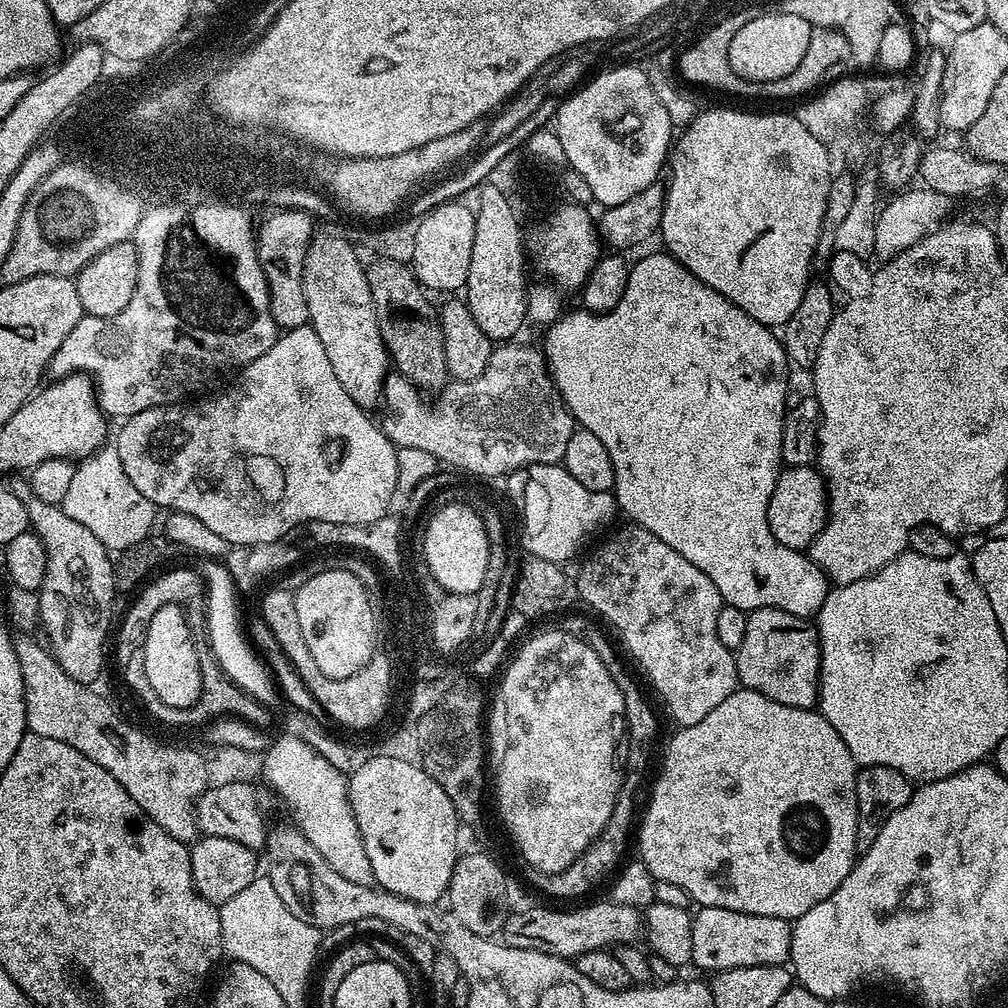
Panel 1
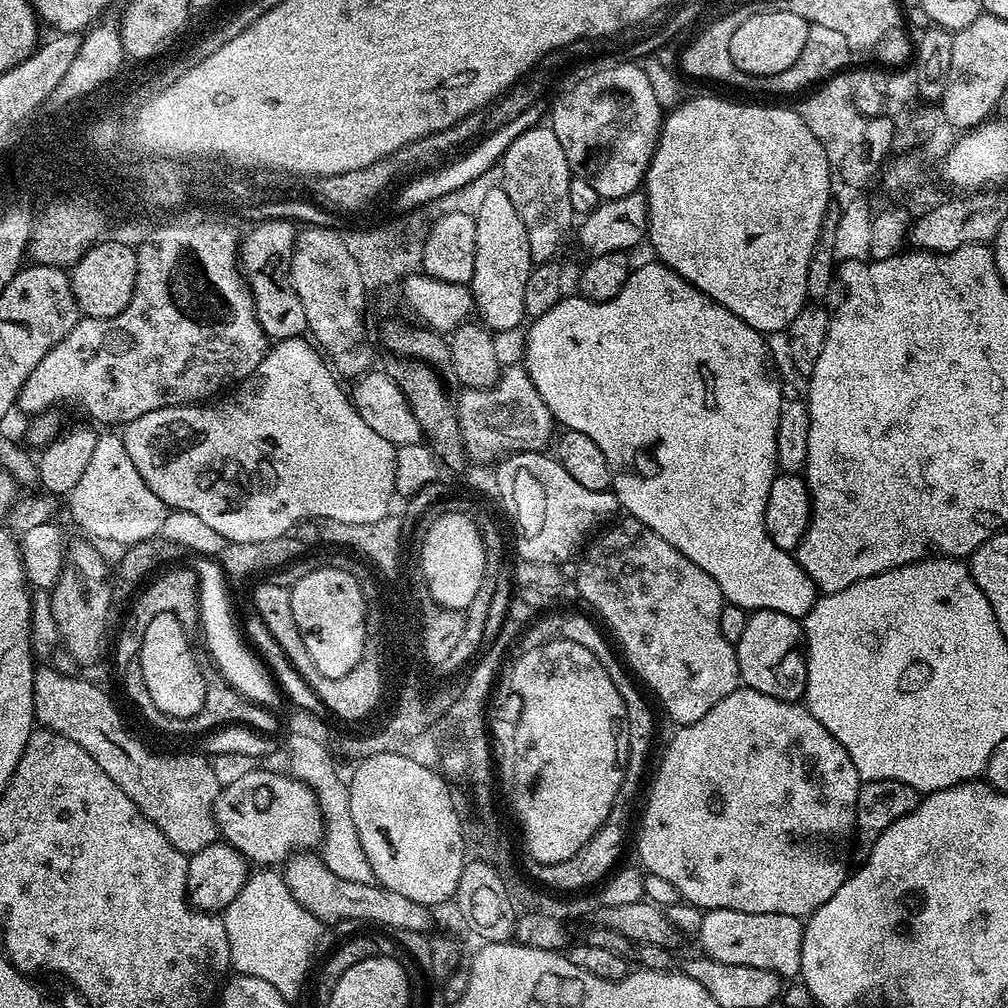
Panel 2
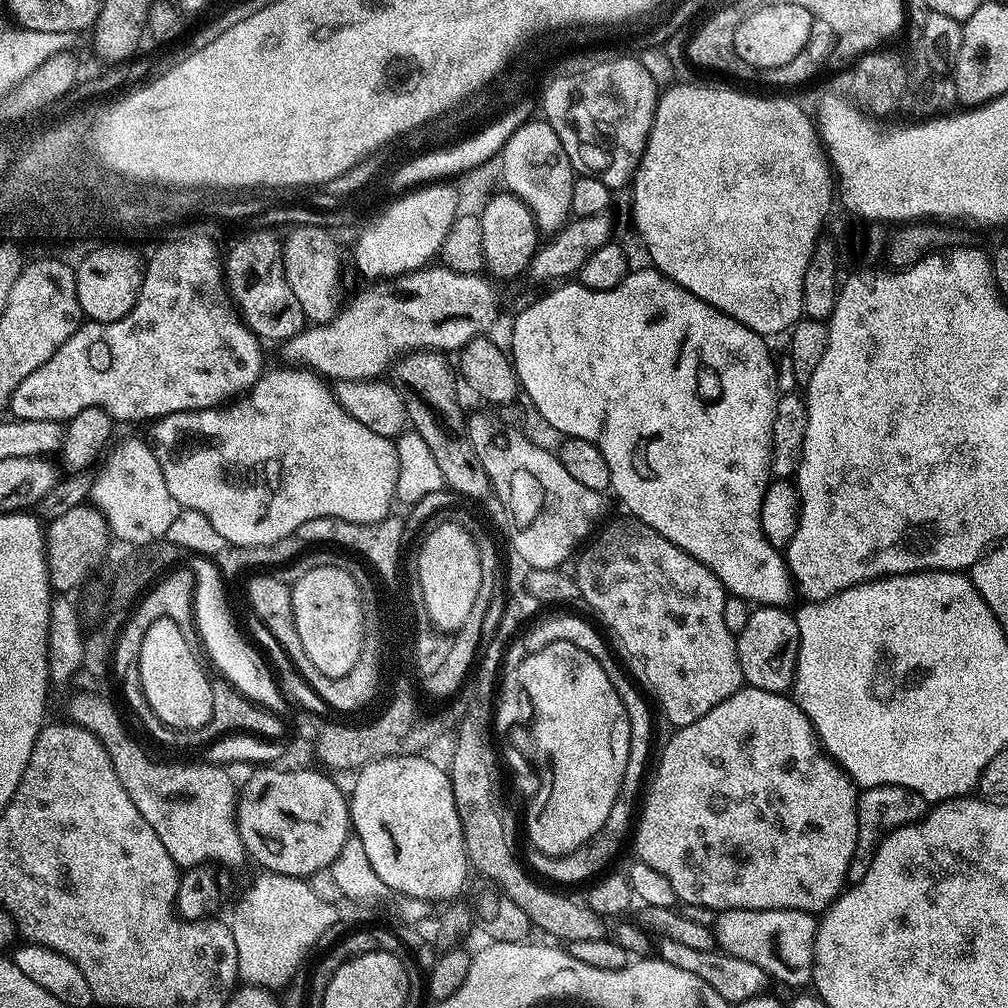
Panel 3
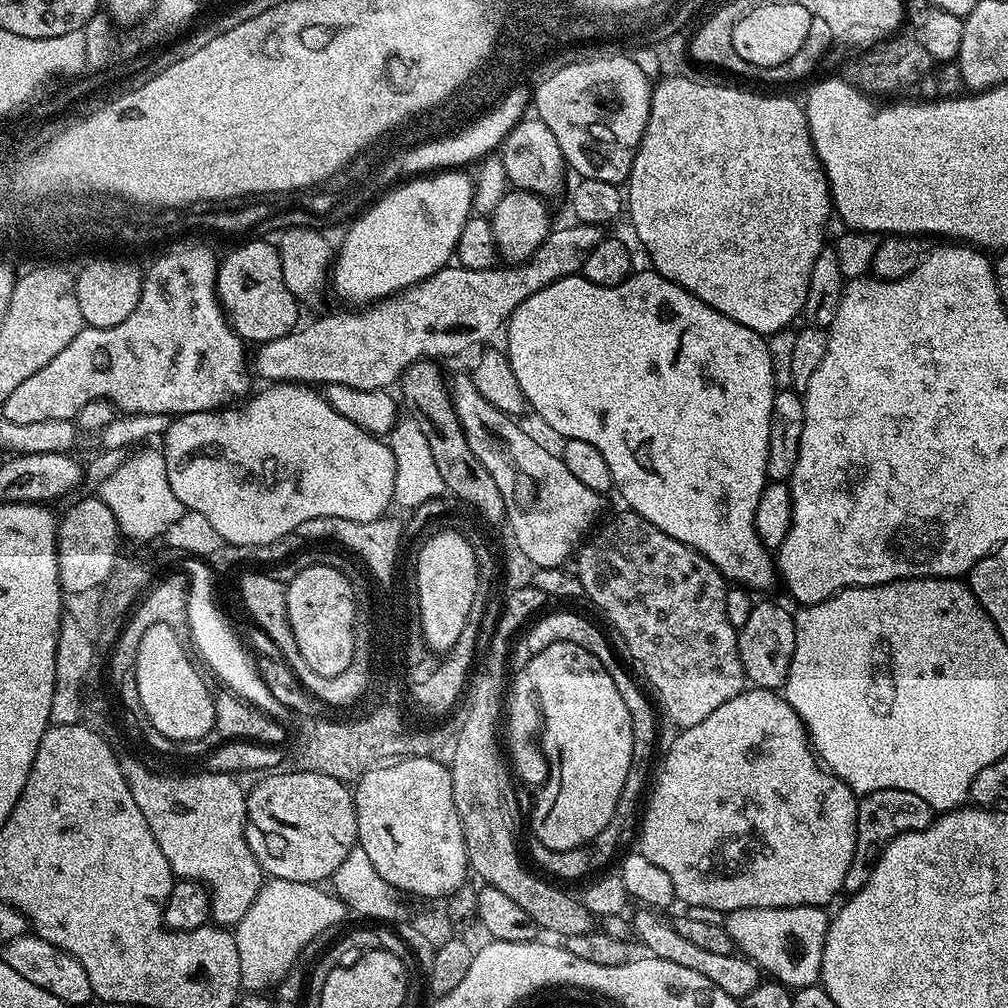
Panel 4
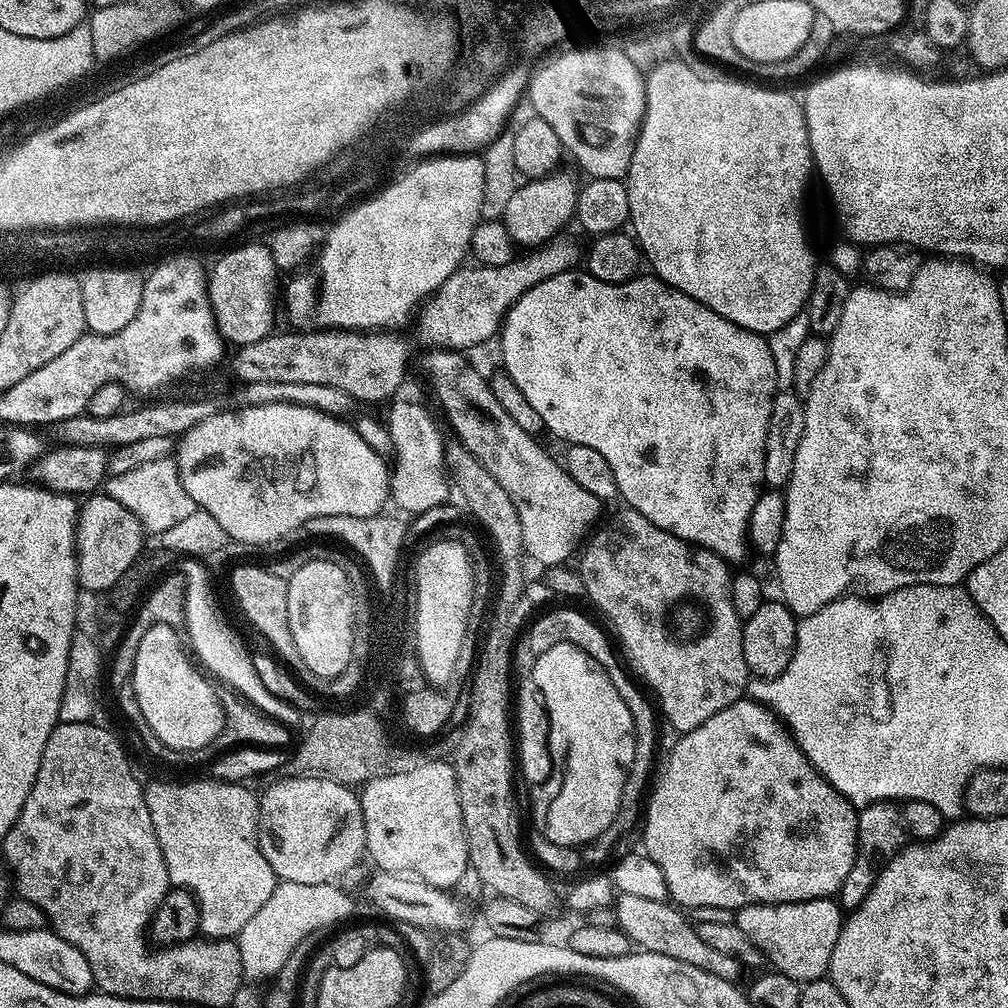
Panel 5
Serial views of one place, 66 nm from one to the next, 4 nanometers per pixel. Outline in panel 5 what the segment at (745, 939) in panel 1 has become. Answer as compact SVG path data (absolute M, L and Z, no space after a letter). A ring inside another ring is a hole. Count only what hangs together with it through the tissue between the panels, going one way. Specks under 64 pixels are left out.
M835 899L806 900L802 904L749 904L735 913L736 925L772 960L771 967L791 980L825 979L830 954L838 942L842 909Z

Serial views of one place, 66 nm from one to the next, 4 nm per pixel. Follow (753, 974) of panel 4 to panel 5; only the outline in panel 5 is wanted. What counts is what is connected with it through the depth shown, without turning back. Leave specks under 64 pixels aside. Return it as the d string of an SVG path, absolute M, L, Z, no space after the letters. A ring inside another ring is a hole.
M634 894L617 895L614 901L617 914L617 925L630 937L637 949L646 952L661 952L670 958L680 958L688 964L698 964L707 972L721 971L722 957L714 946L706 946L702 938L691 927L684 928L688 920L675 903L663 900L653 902L651 898L637 898ZM684 915L684 916L683 916ZM680 928L684 928L680 932Z

